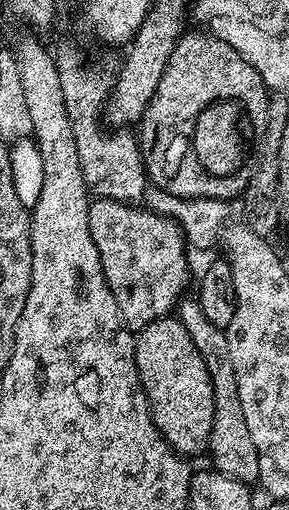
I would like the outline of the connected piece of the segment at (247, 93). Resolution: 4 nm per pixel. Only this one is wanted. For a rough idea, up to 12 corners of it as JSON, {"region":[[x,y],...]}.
{"region":[[185,32],[138,122],[151,184],[244,194],[262,75]]}

